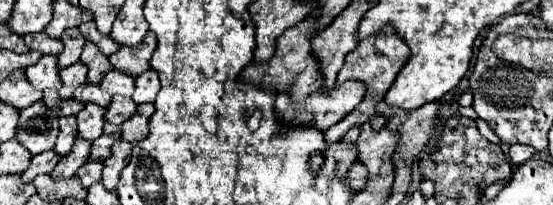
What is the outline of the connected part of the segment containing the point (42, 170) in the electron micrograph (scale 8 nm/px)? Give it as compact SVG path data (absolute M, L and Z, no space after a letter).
M53 150L41 152L41 154L33 156L31 166L29 166L21 176L23 176L23 180L25 180L25 182L33 182L33 180L35 180L35 176L39 176L39 174L49 174L49 172L57 166L57 162L59 162L59 160L61 160L61 158L59 158L59 154L57 154L57 152L53 152Z

